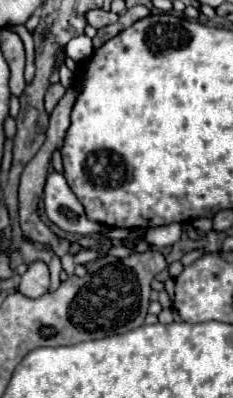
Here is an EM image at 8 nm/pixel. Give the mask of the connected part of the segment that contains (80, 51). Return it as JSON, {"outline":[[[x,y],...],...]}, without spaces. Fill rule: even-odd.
{"outline":[[[82,34],[69,41],[65,49],[65,56],[70,57],[76,63],[84,62],[93,53],[92,39]]]}

